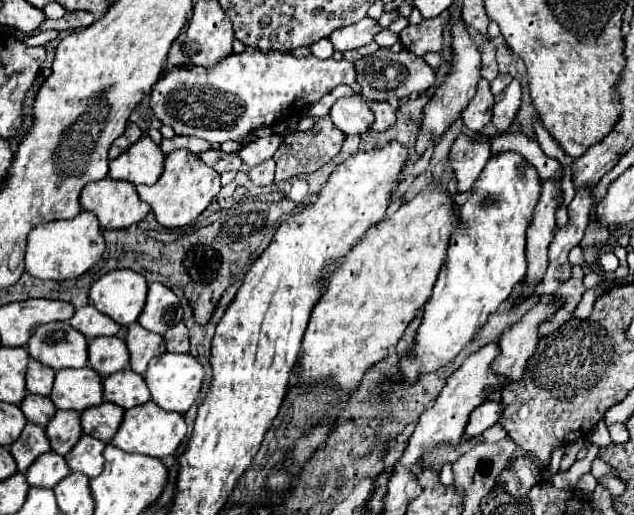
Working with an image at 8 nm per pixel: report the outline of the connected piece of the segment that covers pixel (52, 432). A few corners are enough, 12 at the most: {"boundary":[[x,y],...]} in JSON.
{"boundary":[[61,411],[45,427],[51,451],[65,455],[81,437],[77,411]]}

